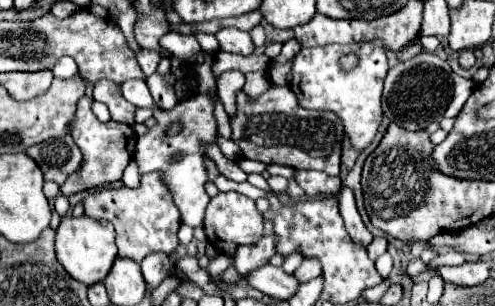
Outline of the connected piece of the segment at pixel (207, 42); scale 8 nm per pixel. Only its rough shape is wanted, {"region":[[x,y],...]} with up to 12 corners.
{"region":[[197,33],[195,39],[203,53],[217,55],[219,41],[215,35]]}

